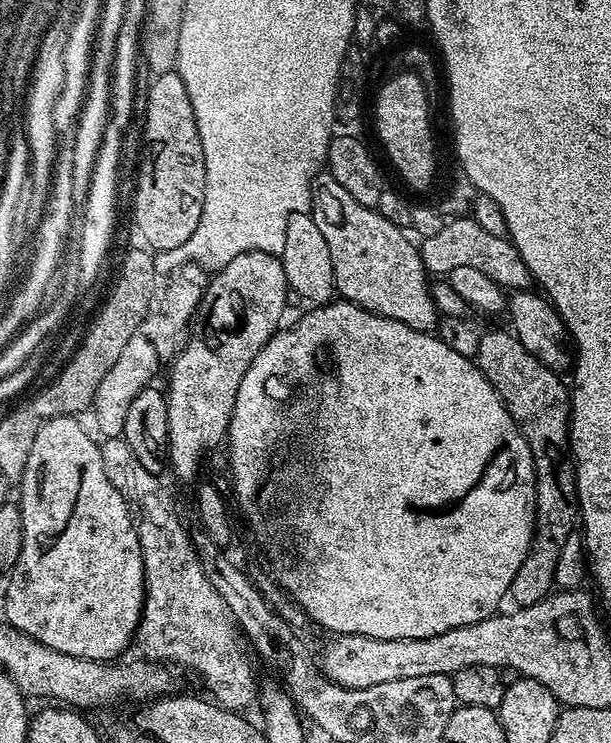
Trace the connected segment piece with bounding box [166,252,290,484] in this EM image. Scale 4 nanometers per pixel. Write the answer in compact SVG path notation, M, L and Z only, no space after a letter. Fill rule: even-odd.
M265 252L238 254L233 261L217 271L207 283L206 290L196 311L189 339L182 351L175 355L170 370L168 397L168 461L170 472L177 480L192 483L206 451L223 443L228 433L238 386L254 358L274 337L281 327L280 320L286 308L286 294L290 289L281 257Z

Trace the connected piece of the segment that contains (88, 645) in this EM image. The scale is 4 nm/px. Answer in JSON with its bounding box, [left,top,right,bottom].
[4,416,144,661]

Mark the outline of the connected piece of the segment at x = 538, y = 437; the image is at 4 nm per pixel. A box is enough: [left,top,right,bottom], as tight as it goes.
[474,330,578,608]

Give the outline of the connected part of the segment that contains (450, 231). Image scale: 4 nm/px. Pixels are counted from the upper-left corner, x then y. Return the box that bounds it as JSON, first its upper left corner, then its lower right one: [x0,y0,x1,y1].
[418,218,533,290]

